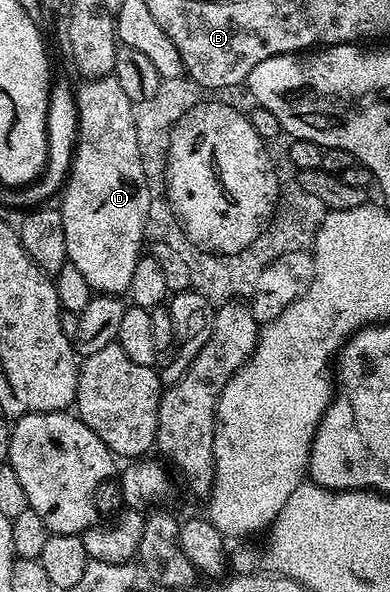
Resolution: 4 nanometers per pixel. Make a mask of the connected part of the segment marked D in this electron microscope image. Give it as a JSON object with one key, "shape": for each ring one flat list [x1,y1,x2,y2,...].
{"shape":[[97,76,83,81,84,85,75,89,75,98,77,104,77,114,79,116,78,143,75,145,74,155,72,157,71,171,67,175,66,183,62,188,62,197,64,201,58,204,62,214,62,226,66,230,66,254,68,263,78,266,78,270,90,282,93,293,96,294,124,294,127,293,130,286,130,278,134,274,134,266,140,261,142,249,140,243,144,240,144,227,148,224,148,211,153,211,154,205,150,202,150,190,146,190,146,178,142,170,142,158,140,157,140,147,138,146,138,134,136,133,136,123,134,114,136,109,130,98,122,91,122,86,118,86,116,77]]}

